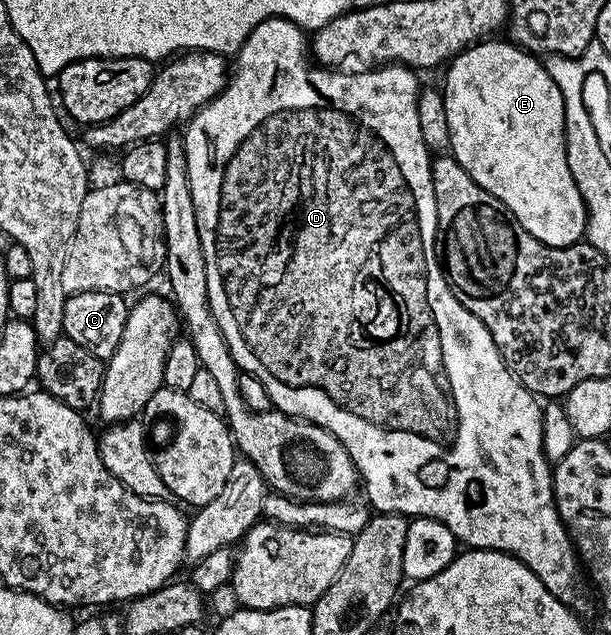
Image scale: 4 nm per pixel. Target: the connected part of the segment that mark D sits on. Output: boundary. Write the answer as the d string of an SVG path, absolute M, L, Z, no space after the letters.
M275 18L260 22L251 30L248 38L241 48L238 49L236 53L238 69L235 72L233 69L226 89L219 96L208 101L203 108L199 108L198 113L190 117L185 125L185 128L187 127L186 132L184 131L184 139L186 142L186 161L188 162L188 182L192 190L192 202L196 206L196 222L200 226L200 242L204 246L204 266L208 266L208 302L210 303L210 313L216 318L216 322L228 342L228 350L241 371L252 374L256 378L260 378L260 382L264 382L264 390L268 390L270 403L277 411L285 412L287 416L296 416L311 424L320 426L324 430L328 430L339 440L344 446L344 450L348 450L348 454L352 458L354 469L356 469L360 477L361 487L363 489L366 487L367 497L365 496L365 499L375 513L399 512L407 518L427 516L433 520L444 522L444 526L448 526L448 530L452 530L455 540L463 545L470 548L487 548L493 552L507 552L512 558L516 558L521 564L528 566L528 570L532 570L532 574L536 574L536 578L540 578L540 582L544 582L544 586L548 591L560 602L564 602L564 606L568 606L573 612L577 612L579 617L586 618L586 615L590 612L590 592L592 596L592 588L588 583L587 573L578 559L574 541L567 534L566 528L562 524L562 519L558 517L558 508L554 505L552 464L551 461L546 459L546 455L542 449L542 408L534 393L528 391L511 374L510 369L506 367L506 364L502 360L502 355L498 353L497 346L492 342L492 334L488 334L484 322L480 322L480 318L473 316L454 297L454 289L450 287L446 274L438 263L438 250L436 247L438 243L436 194L432 190L432 170L430 169L432 153L426 147L424 138L420 134L420 114L418 113L420 83L418 84L417 78L414 77L417 75L409 67L395 63L385 66L374 66L369 70L362 70L366 72L354 72L351 76L346 72L342 72L346 70L331 70L326 66L313 66L314 68L310 68L306 72L305 52L308 52L308 40L307 37L305 40L302 36L305 36L303 29L299 28L297 24L293 24L291 20Z

